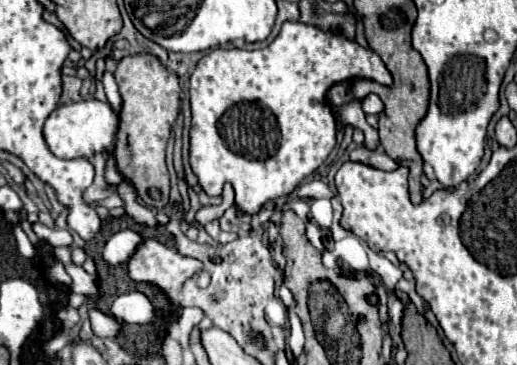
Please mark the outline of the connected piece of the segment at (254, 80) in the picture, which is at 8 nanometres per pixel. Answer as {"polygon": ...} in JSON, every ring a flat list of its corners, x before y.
{"polygon":[[285,21,281,33,265,49,213,49,207,53,197,63,189,87,193,113,189,163,203,191,207,195,221,195,223,183,229,181,235,189,237,207,249,215,259,213,263,203,293,193,307,175,323,165,337,143,335,113,327,101,329,89,337,83,351,83,355,79,371,79,387,87,393,85,391,73,373,49,365,49,339,33,321,31,315,25,299,21]]}

